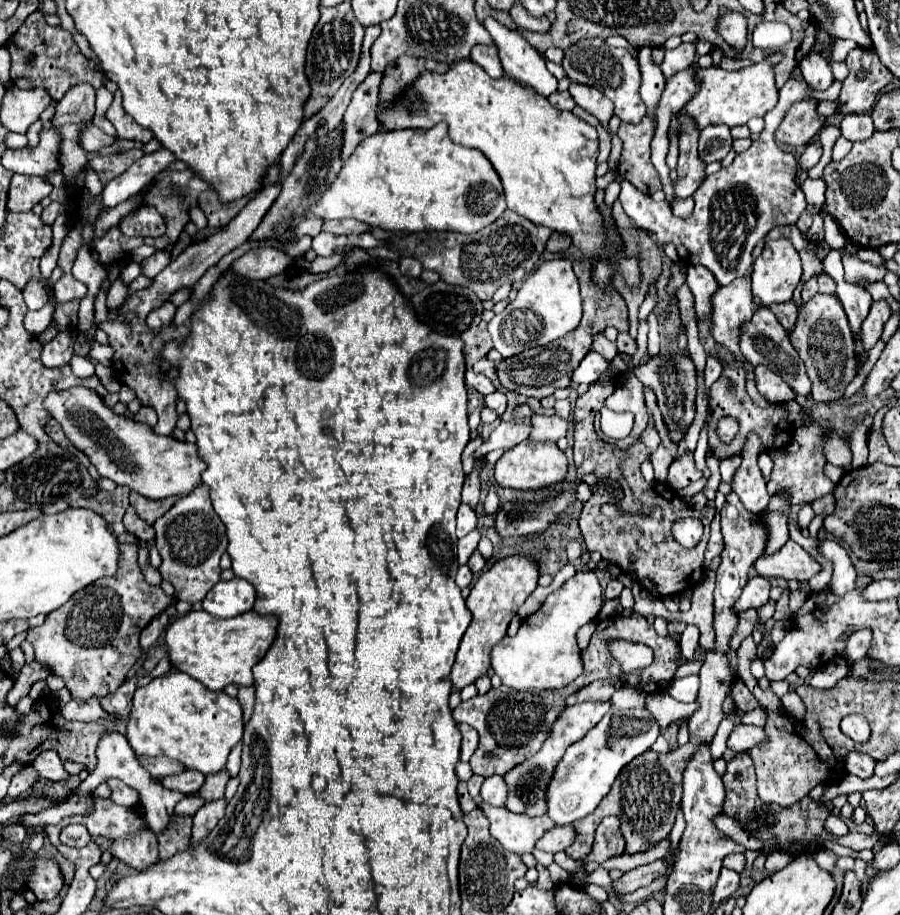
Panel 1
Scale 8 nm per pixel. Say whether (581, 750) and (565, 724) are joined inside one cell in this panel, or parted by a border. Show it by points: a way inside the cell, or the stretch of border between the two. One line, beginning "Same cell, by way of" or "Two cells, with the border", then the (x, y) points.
Two cells, with the border (547, 814), (547, 790), (566, 749), (582, 739), (582, 737), (585, 737), (588, 731), (602, 720), (602, 717), (611, 708), (612, 702)

